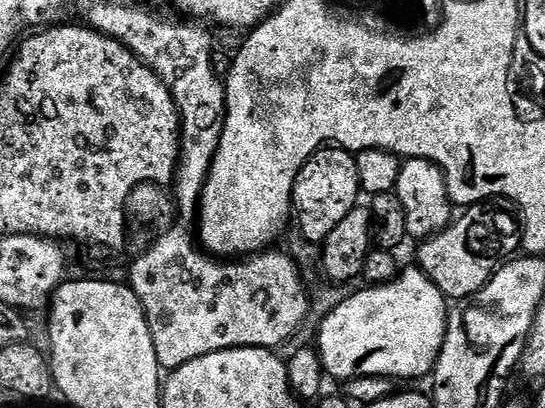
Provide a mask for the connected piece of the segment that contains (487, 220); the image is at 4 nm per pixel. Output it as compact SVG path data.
M473 204L435 238L425 238L419 243L419 269L444 293L445 298L471 299L521 249L524 241L521 219L515 209L503 210L500 206L503 205Z

